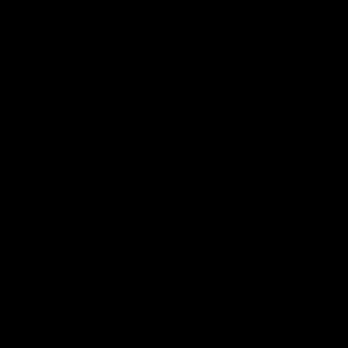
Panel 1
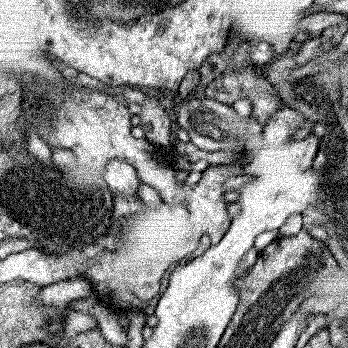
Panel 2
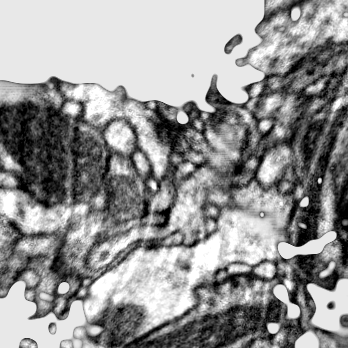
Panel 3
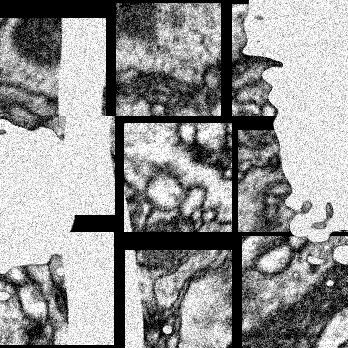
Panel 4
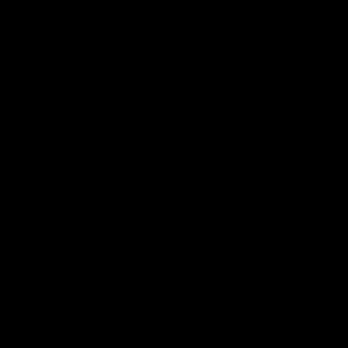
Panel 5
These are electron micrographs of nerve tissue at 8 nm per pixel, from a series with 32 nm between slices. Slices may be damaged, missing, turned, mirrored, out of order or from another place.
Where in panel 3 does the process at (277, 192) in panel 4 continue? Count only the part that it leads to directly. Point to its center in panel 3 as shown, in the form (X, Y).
(218, 197)

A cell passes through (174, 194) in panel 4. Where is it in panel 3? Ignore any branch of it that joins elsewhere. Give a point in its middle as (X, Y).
(120, 139)

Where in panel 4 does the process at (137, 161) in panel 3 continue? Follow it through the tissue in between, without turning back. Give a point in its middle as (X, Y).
(193, 203)

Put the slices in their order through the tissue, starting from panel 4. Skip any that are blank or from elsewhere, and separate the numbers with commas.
4, 2, 3

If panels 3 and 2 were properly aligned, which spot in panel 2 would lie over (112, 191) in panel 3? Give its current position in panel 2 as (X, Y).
(123, 228)

